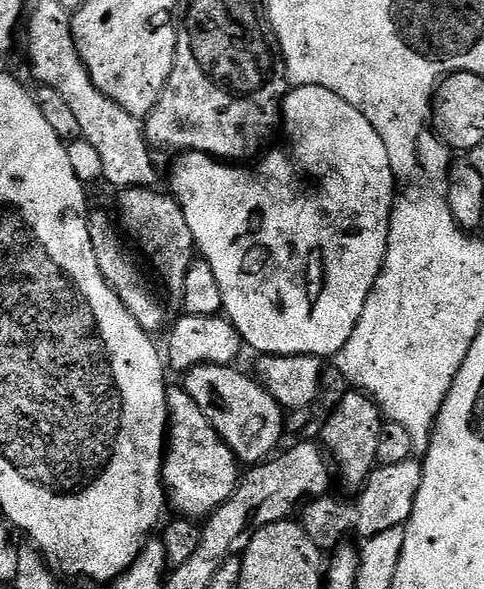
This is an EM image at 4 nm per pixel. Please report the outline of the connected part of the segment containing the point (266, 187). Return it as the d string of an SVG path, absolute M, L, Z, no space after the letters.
M319 85L293 87L289 94L285 96L285 102L281 104L281 123L283 124L283 131L285 127L285 148L282 151L271 152L250 175L248 169L245 168L248 166L234 165L229 161L215 159L212 155L204 155L202 151L186 151L178 154L174 158L177 160L173 163L173 188L171 188L171 194L183 209L183 217L187 217L187 225L191 225L193 241L200 258L207 265L211 265L211 269L215 273L215 281L219 281L219 290L223 293L224 317L230 323L233 323L235 329L241 335L242 340L248 346L250 343L254 347L254 352L262 355L315 355L318 357L329 355L329 357L336 357L343 349L343 345L347 345L347 341L351 337L351 333L363 313L363 305L367 305L367 297L371 293L371 289L375 285L379 273L385 267L385 254L387 253L387 241L389 240L389 219L393 216L393 204L395 202L395 180L393 178L393 170L391 169L391 157L387 157L387 149L383 146L383 137L379 137L379 133L375 133L375 125L371 125L371 121L367 121L367 117L363 117L363 113L359 113L359 109L355 109L355 105L343 101L343 97L331 93L331 89L323 89Z

